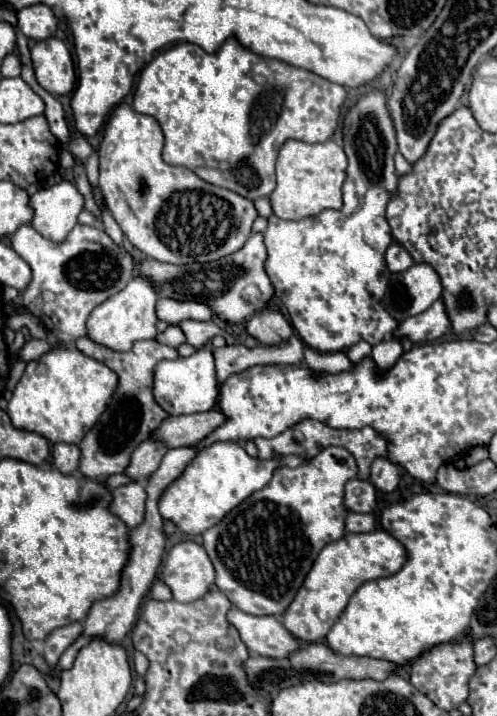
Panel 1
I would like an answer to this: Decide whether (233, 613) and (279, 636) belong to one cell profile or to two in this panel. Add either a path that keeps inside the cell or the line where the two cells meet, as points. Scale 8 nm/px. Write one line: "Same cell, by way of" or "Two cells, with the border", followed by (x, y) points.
Same cell, by way of (253, 620), (279, 633)

